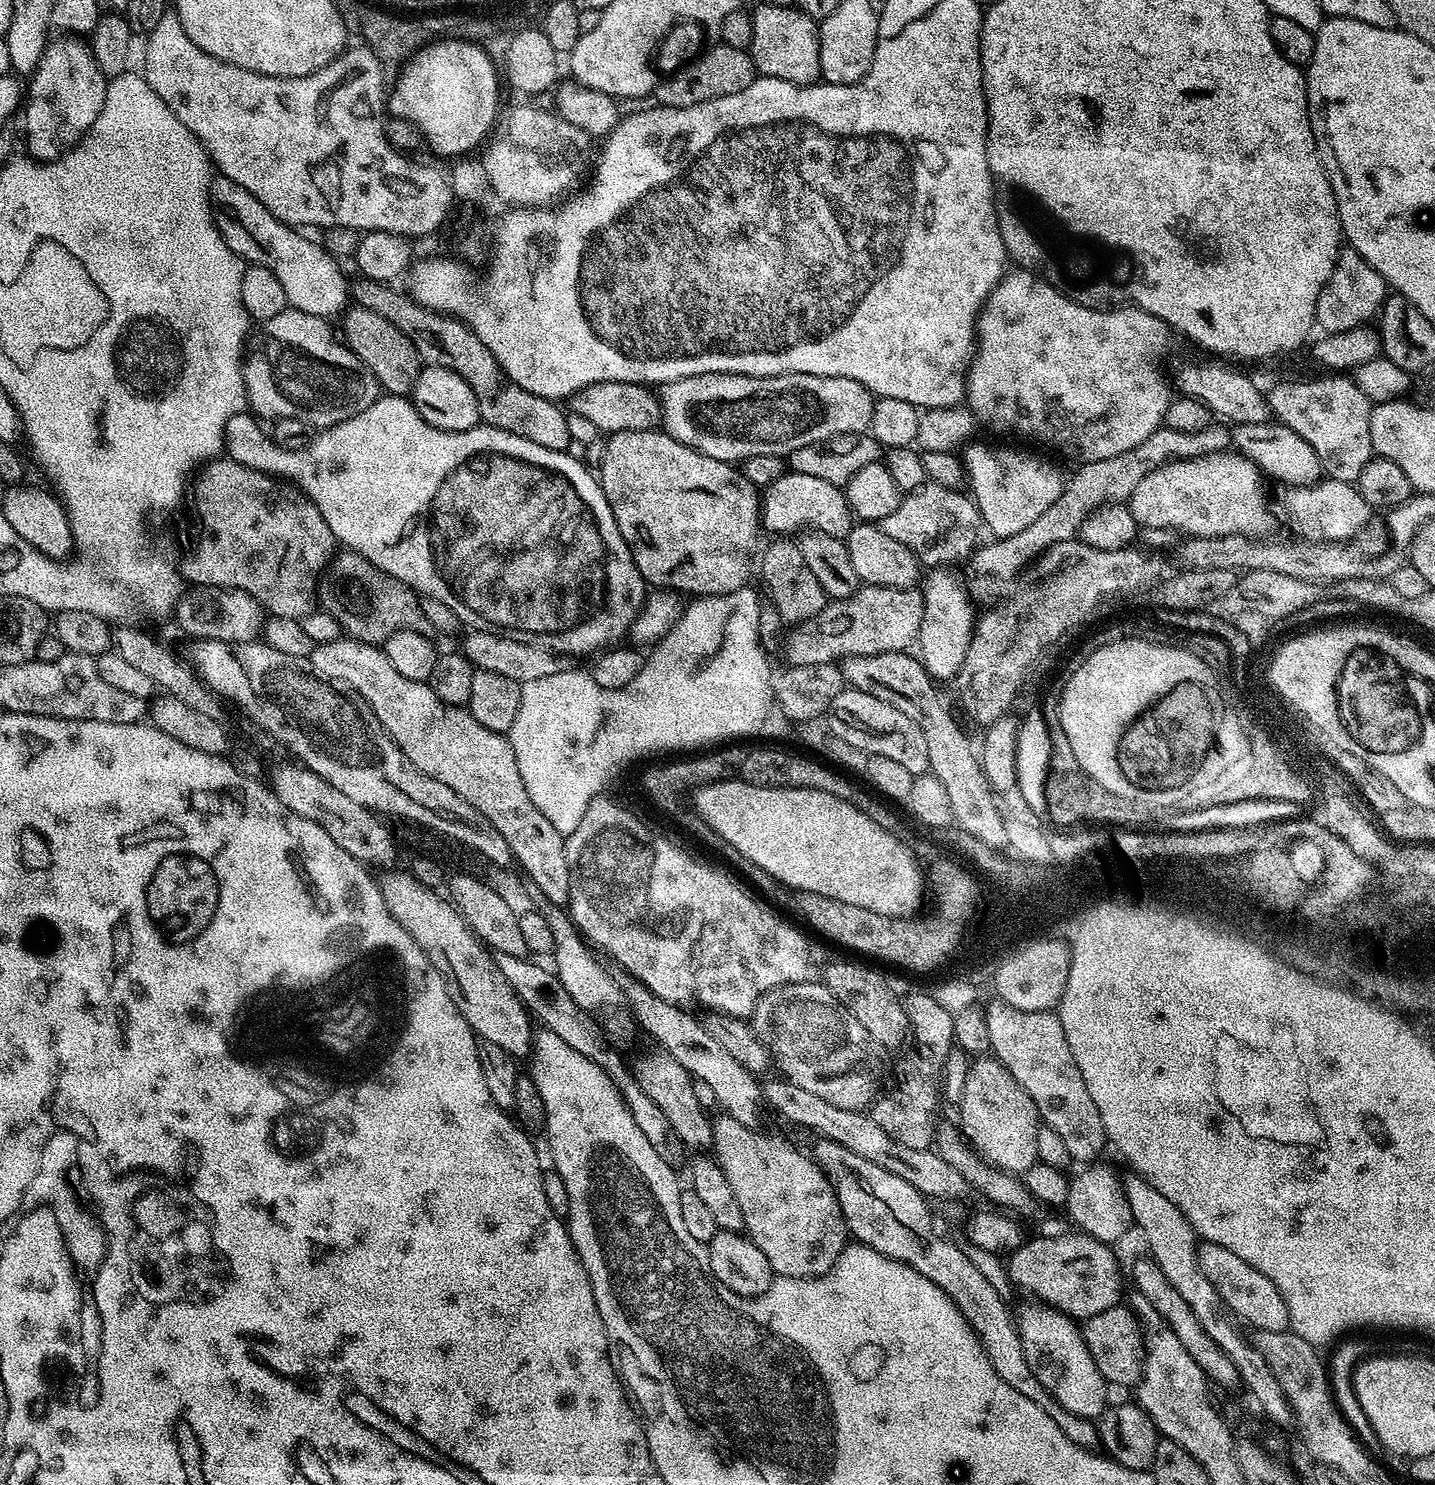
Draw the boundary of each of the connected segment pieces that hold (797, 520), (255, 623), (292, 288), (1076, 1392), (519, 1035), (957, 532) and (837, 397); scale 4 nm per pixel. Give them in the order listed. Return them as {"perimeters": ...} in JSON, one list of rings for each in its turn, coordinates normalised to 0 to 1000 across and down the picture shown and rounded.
{"perimeters":[[[[551,316],[532,332],[531,353],[534,358],[536,356],[541,358],[538,360],[552,360],[552,358],[554,359],[562,354],[588,362],[595,355],[595,348],[586,327],[573,325],[573,322]]],[[[146,393],[134,395],[123,405],[121,418],[131,430],[151,431],[158,434],[175,434],[183,426],[185,413],[174,400],[165,396],[153,396]]],[[[151,118],[148,121],[148,124],[145,126],[145,135],[148,137],[148,146],[151,147],[151,152],[157,166],[160,166],[160,168],[163,168],[163,171],[173,178],[185,179],[185,182],[190,182],[194,187],[194,190],[197,190],[197,195],[199,195],[199,201],[203,207],[207,207],[208,210],[226,214],[231,214],[233,210],[237,211],[240,209],[240,204],[244,202],[244,189],[243,191],[239,182],[237,181],[239,180],[236,177],[234,173],[226,168],[225,164],[220,162],[220,164],[216,160],[209,157],[211,156],[191,147],[191,144],[188,144],[188,141],[185,141],[185,139],[183,139],[183,136],[180,136],[180,133],[177,133],[177,131],[174,131],[174,128],[166,125],[166,123],[157,119]]],[[[727,877],[714,878],[711,884],[707,886],[707,892],[714,906],[714,914],[721,924],[723,931],[744,950],[759,955],[766,955],[770,948],[770,929],[762,920],[762,914],[760,914],[760,909],[757,909],[755,896],[751,890],[737,881],[732,881]]],[[[284,586],[270,587],[268,591],[264,591],[263,595],[270,615],[279,622],[283,629],[286,629],[286,632],[289,632],[289,634],[291,634],[294,642],[297,642],[302,653],[305,653],[311,661],[311,667],[316,677],[321,679],[330,696],[338,702],[347,704],[358,712],[367,712],[372,699],[372,694],[369,692],[369,683],[353,661],[350,653],[347,653],[345,643],[327,625],[321,616],[321,612],[305,599],[294,597],[294,594],[287,591]]],[[[647,325],[638,331],[632,332],[628,336],[626,343],[623,343],[623,346],[617,346],[617,349],[612,351],[612,355],[615,360],[629,365],[629,368],[631,368],[642,380],[652,384],[662,381],[661,380],[665,377],[672,378],[677,375],[682,366],[680,360],[684,358],[684,351],[677,333]]],[[[495,251],[476,253],[474,256],[459,259],[459,270],[461,288],[466,293],[495,308],[518,311],[525,308],[525,306],[542,306],[548,308],[556,303],[556,300],[564,300],[581,292],[606,290],[609,267],[601,257],[586,253],[568,253],[558,251],[544,253],[518,253],[514,251]]]]}

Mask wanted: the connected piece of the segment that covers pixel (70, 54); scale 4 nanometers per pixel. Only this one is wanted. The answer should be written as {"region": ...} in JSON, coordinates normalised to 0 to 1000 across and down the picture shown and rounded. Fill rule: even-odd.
{"region":[[[53,26],[45,26],[47,27],[37,26],[31,30],[25,48],[19,55],[18,69],[15,73],[17,89],[20,91],[19,102],[31,109],[40,107],[59,94],[61,86],[71,74],[75,60],[74,51],[64,38],[62,30],[55,30]]]}

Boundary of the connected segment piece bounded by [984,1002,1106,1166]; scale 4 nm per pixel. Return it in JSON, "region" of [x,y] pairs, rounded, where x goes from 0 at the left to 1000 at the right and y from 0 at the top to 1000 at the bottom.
{"region":[[[699,675],[688,677],[686,685],[690,694],[689,702],[691,710],[698,715],[707,723],[709,731],[721,739],[721,745],[725,748],[727,756],[735,761],[743,772],[745,782],[757,785],[767,780],[767,775],[771,773],[771,766],[768,758],[768,750],[754,729],[754,723],[746,710],[740,688],[735,681],[718,681],[709,680]]]}

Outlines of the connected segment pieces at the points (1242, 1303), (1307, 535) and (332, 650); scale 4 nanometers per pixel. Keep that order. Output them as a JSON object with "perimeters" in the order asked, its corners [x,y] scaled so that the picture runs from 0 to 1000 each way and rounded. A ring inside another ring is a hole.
{"perimeters":[[[[841,836],[837,837],[833,842],[833,849],[838,855],[838,858],[846,866],[846,869],[850,873],[850,878],[856,880],[864,889],[868,889],[875,897],[897,897],[898,880],[888,863],[882,861],[871,850],[866,850],[863,844],[854,842],[854,839],[849,839]]],[[[928,322],[922,323],[912,329],[900,331],[898,342],[907,362],[915,365],[939,365],[947,362],[947,358],[953,353],[955,343],[943,325],[936,325]]],[[[245,430],[222,434],[217,440],[216,450],[224,458],[238,458],[238,460],[243,461],[259,476],[259,481],[263,484],[263,486],[268,490],[270,496],[279,503],[280,508],[283,508],[283,510],[286,510],[286,513],[289,513],[289,516],[291,516],[294,521],[314,529],[316,535],[325,537],[325,540],[328,540],[328,543],[330,543],[330,545],[338,549],[341,556],[344,556],[344,559],[347,559],[347,562],[353,564],[357,580],[360,582],[363,582],[364,589],[369,589],[384,607],[395,609],[397,602],[397,583],[394,583],[393,574],[394,564],[391,560],[386,559],[386,556],[378,549],[378,545],[375,545],[375,543],[369,540],[369,535],[367,535],[364,521],[361,521],[361,513],[358,510],[358,505],[353,495],[336,489],[336,486],[333,486],[333,484],[330,484],[325,476],[309,474],[296,459],[280,457],[280,454],[277,454],[277,451],[272,448],[272,443],[269,443],[268,438],[263,434]]]]}

